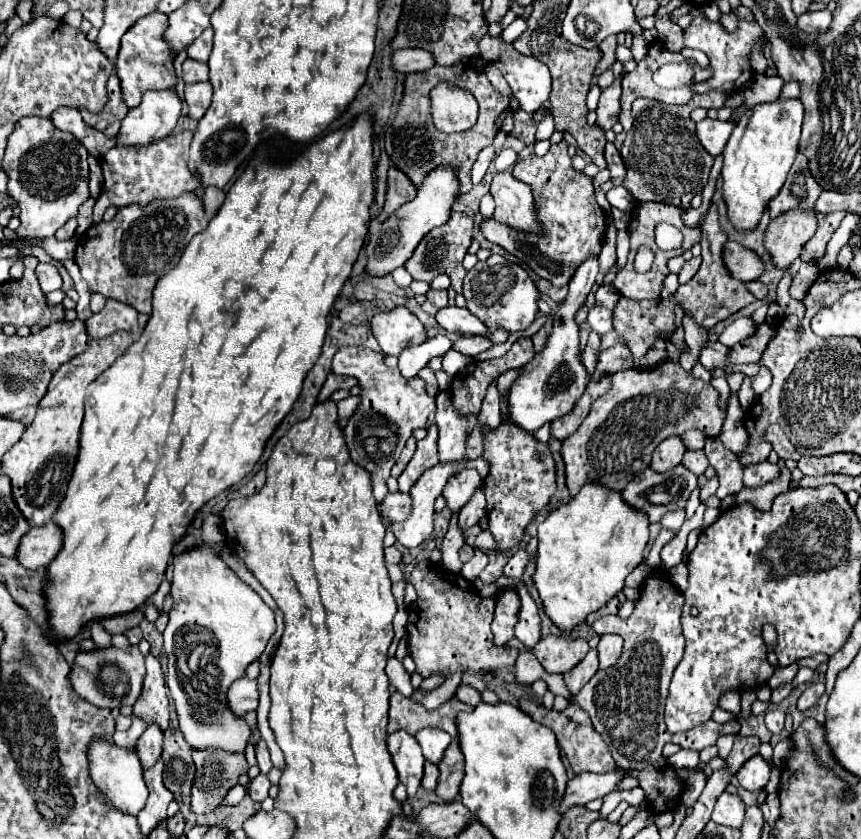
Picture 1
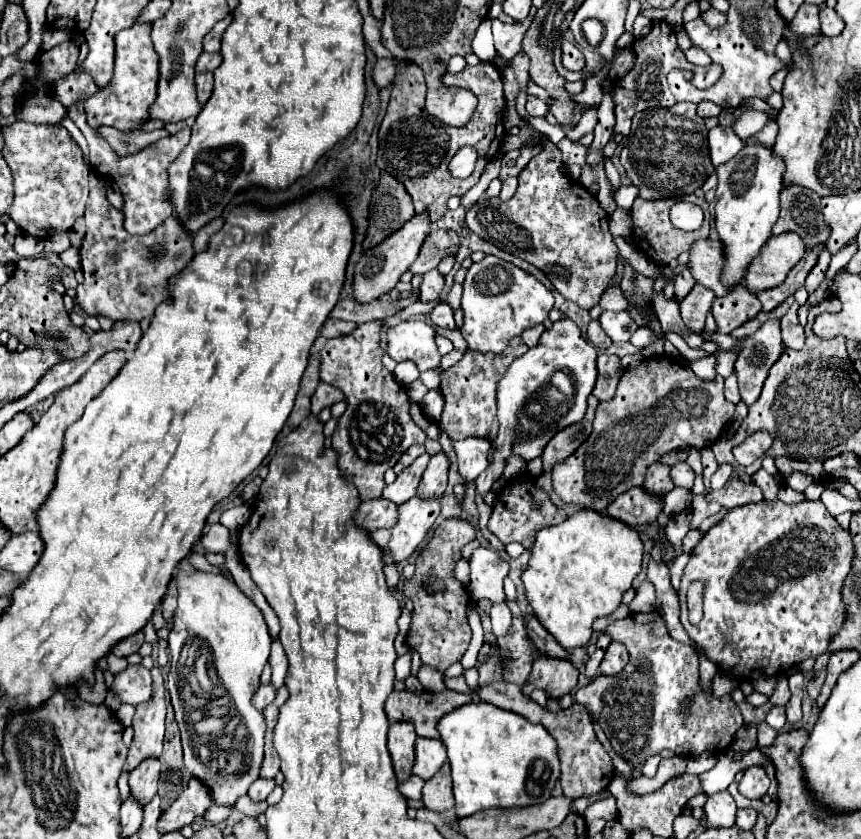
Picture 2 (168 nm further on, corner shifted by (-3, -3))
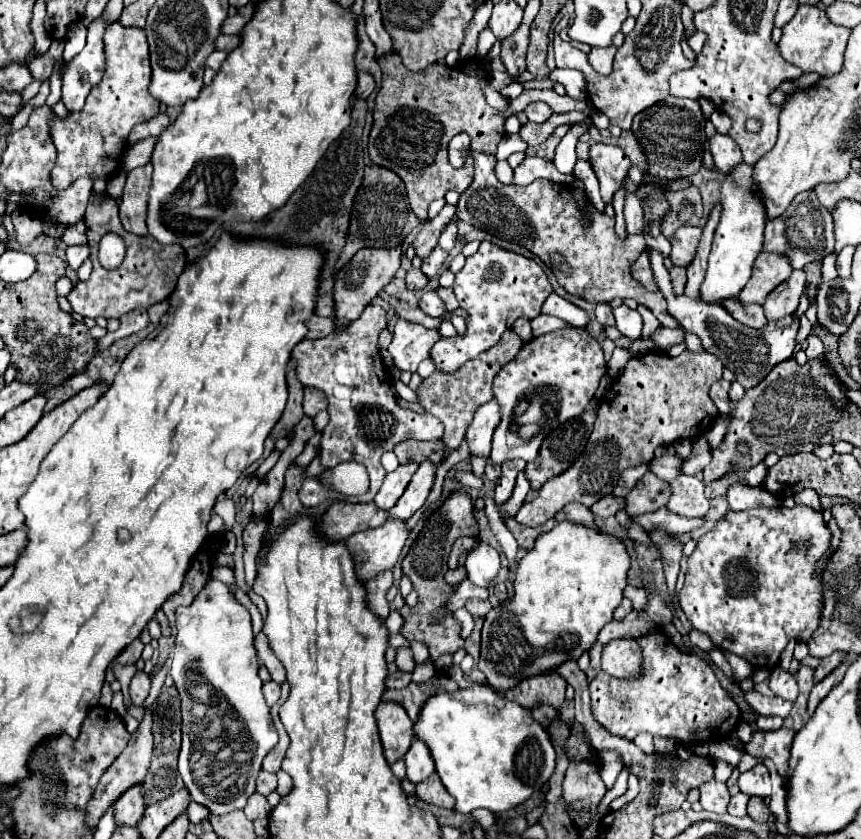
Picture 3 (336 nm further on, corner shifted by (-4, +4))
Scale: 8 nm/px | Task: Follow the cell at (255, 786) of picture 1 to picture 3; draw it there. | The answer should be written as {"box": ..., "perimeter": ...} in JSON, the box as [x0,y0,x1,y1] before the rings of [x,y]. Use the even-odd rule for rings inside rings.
{"box":[257,770,277,796],"perimeter":[[[261,770],[259,772],[259,778],[257,778],[257,792],[267,796],[269,792],[273,792],[277,788],[277,776],[271,774],[271,772],[265,772]]]}

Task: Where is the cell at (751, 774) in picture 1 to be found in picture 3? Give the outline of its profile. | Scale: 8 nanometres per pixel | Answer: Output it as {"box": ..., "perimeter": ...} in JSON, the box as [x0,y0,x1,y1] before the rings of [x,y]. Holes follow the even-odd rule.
{"box":[739,764,771,796],"perimeter":[[[757,764],[755,768],[743,772],[739,776],[739,788],[743,794],[749,796],[771,796],[771,780],[769,780],[769,770],[763,764]]]}

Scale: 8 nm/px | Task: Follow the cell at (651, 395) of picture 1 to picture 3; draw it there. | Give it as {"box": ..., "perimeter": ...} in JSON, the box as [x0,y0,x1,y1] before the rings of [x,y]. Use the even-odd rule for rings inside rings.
{"box":[515,350,721,526],"perimeter":[[[655,350],[643,356],[633,356],[601,400],[593,428],[595,436],[587,442],[585,452],[565,472],[547,480],[539,498],[521,506],[515,516],[517,522],[525,526],[545,524],[555,510],[561,510],[569,502],[593,506],[597,500],[613,492],[623,470],[651,460],[657,446],[703,436],[711,422],[719,418],[709,388],[721,380],[721,370],[721,360],[709,352],[693,354],[685,350],[681,356],[673,358]]]}

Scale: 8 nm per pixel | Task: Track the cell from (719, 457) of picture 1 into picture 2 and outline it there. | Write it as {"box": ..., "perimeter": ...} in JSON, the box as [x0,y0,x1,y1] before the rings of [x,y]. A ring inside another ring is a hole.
{"box":[710,479,764,509],"perimeter":[[[730,479],[722,489],[710,491],[710,499],[718,501],[726,509],[734,509],[748,503],[760,503],[764,497],[760,487],[752,483],[744,483],[740,479]]]}

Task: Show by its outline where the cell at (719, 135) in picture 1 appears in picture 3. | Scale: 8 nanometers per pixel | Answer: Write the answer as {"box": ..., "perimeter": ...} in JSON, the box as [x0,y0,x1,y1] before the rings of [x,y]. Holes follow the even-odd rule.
{"box":[709,132,743,174],"perimeter":[[[715,132],[715,136],[711,136],[711,140],[709,140],[709,150],[713,154],[715,166],[723,174],[727,174],[729,170],[733,170],[731,166],[737,166],[743,160],[741,158],[741,148],[737,146],[737,142],[729,134]]]}

